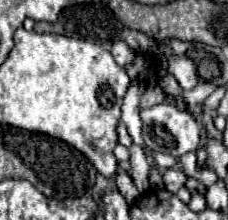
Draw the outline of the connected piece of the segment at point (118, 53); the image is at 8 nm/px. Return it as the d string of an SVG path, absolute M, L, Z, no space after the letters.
M124 40L114 42L110 52L112 52L114 60L118 62L118 66L130 66L134 62L134 58L136 58L136 50L132 50Z

